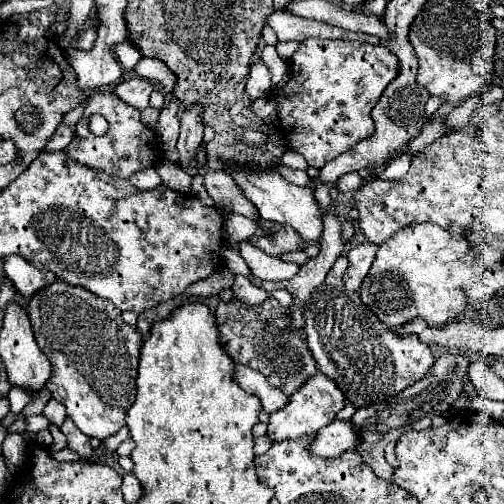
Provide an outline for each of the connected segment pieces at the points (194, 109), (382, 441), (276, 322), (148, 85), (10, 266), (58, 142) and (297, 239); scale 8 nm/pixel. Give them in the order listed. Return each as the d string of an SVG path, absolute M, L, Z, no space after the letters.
M193 104L185 112L181 112L181 134L177 140L177 150L181 154L183 164L193 164L197 156L197 148L203 142L203 106Z
M443 354L441 358L435 360L435 366L431 368L431 370L437 370L437 374L427 372L427 378L423 378L423 382L417 382L415 386L409 386L399 396L389 398L387 402L381 402L381 404L359 408L355 412L351 422L355 422L355 428L359 430L359 436L363 438L363 444L359 444L357 452L373 468L377 478L381 478L385 482L393 482L393 468L383 458L383 450L389 442L399 440L399 436L403 436L409 430L429 428L431 418L435 414L435 406L437 406L437 414L443 414L453 406L453 402L457 400L459 392L465 386L463 378L467 376L467 362L471 362L471 356Z
M267 298L259 306L247 306L245 302L231 300L221 302L215 310L217 318L217 330L219 330L219 342L223 342L225 352L235 360L243 362L245 366L263 372L273 386L277 386L285 396L291 396L297 392L307 378L311 378L317 372L315 360L309 352L305 336L295 342L291 334L287 334L287 326L283 326L283 304L279 304L275 298Z
M131 78L131 80L121 82L115 88L115 94L123 102L127 102L127 104L135 106L139 112L143 112L147 108L147 104L149 104L149 96L151 96L153 90L155 90L155 84L153 82L147 82L143 78Z
M5 258L3 270L5 276L15 284L15 288L25 294L25 298L33 298L35 292L43 290L55 280L45 270L35 270L35 266L27 266L23 258Z
M61 124L57 126L55 134L51 136L51 140L47 142L45 150L63 150L75 136L75 126L67 126L67 124Z
M259 220L257 222L259 226L263 228L275 228L277 232L269 238L251 238L249 242L257 248L261 248L263 252L267 252L269 256L281 256L285 252L295 252L295 250L301 250L301 236L295 234L295 230L291 230L289 226L281 226L281 224L273 224L273 222L267 222L267 220Z

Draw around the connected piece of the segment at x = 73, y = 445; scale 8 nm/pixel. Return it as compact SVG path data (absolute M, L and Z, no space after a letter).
M65 418L65 422L61 424L61 428L59 428L65 436L67 436L67 448L71 448L71 450L75 450L75 452L79 452L81 454L81 458L89 458L91 456L91 444L89 444L89 438L83 438L83 434L79 434L79 428L75 426L75 422L71 420L71 418Z

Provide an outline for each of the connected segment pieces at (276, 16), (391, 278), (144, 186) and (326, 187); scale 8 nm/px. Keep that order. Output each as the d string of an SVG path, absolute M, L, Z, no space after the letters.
M273 12L267 18L267 24L277 32L277 38L281 42L287 40L307 40L307 38L339 38L339 40L361 40L369 44L379 44L379 38L363 34L363 32L349 32L343 28L329 26L319 20L309 20L309 18L299 18L289 12Z
M411 224L403 230L397 230L389 240L385 240L375 254L375 260L359 288L363 304L387 326L395 328L411 318L427 318L431 326L441 326L457 318L467 306L467 290L481 278L481 264L471 254L469 242L461 234L451 234L437 224Z
M149 166L149 168L143 168L143 170L135 172L131 176L131 182L133 182L133 186L139 186L141 190L151 190L151 188L161 184L161 178L159 178L157 170L153 166Z
M336 183L322 184L318 186L315 190L314 196L321 209L328 208L328 206L332 203L332 199L329 194L331 186L336 186Z

